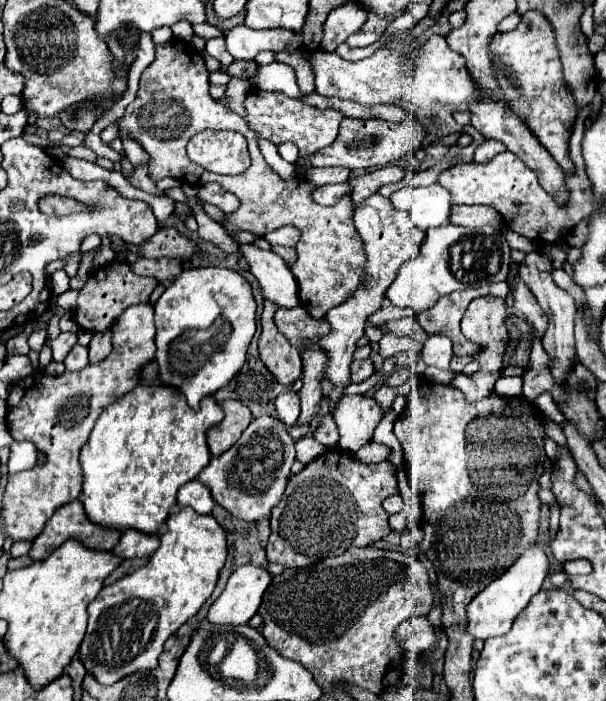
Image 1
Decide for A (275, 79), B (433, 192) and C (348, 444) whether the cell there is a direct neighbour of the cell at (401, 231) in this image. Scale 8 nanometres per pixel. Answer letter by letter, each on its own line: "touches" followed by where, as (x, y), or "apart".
A: apart
B: touches (407, 213)
C: touches (337, 403)

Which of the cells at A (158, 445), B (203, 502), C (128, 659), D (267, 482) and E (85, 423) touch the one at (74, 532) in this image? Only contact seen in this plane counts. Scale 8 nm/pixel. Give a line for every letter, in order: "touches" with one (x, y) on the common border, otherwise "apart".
A: touches (94, 523)
B: apart
C: touches (117, 542)
D: apart
E: touches (52, 515)

